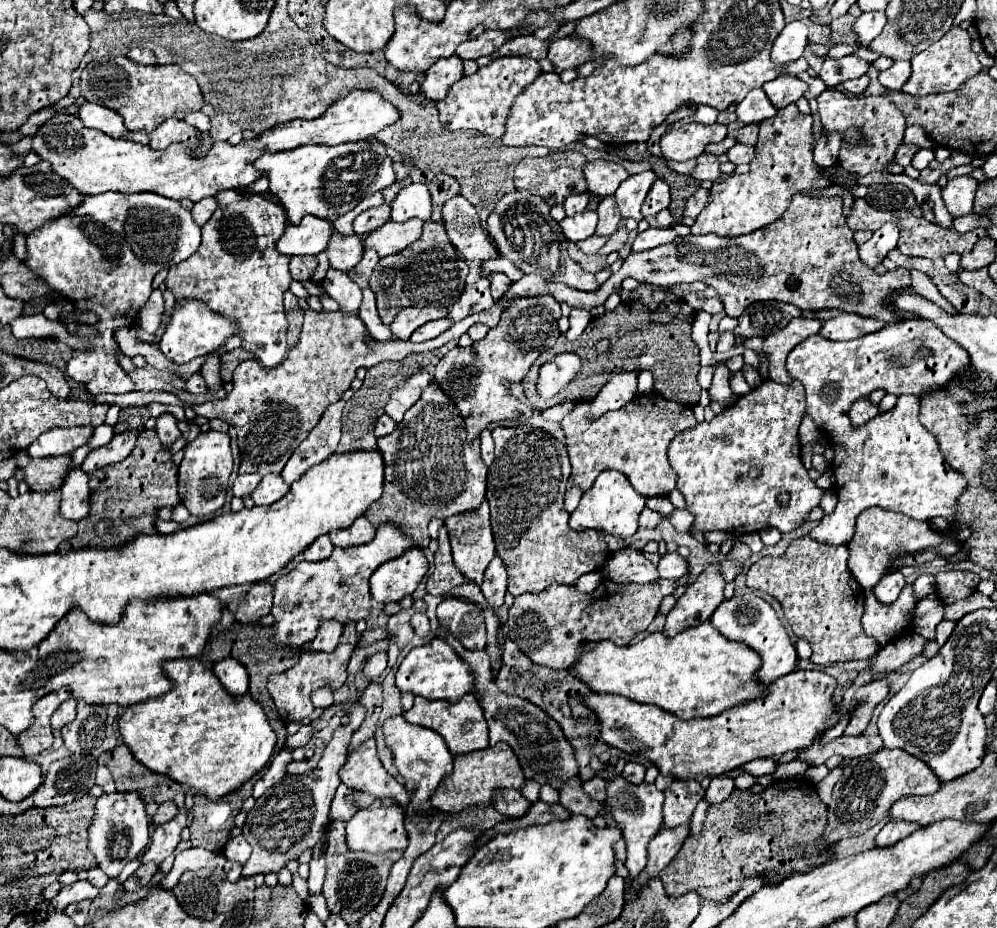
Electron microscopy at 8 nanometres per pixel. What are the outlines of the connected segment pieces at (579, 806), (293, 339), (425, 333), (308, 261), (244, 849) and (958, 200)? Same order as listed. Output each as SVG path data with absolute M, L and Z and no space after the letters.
M571 777L569 781L565 781L559 789L559 803L569 811L569 813L577 813L577 815L585 815L585 817L595 817L601 809L607 811L607 825L615 827L615 821L611 821L611 813L607 809L605 803L599 801L591 801L591 797L587 797L581 791L581 781L577 777Z
M285 293L285 313L287 313L287 321L289 321L289 329L287 329L287 343L289 349L297 343L299 333L301 333L301 323L303 323L303 311L297 305L297 297L293 293Z
M441 317L441 319L437 319L437 321L429 321L429 323L421 325L419 329L415 329L415 333L411 335L411 341L413 341L413 343L423 343L423 341L435 339L435 337L441 335L443 331L447 331L451 325L453 325L453 321L451 321L449 317Z
M291 257L289 271L295 281L305 281L313 275L317 267L317 257Z
M237 835L237 837L233 837L233 839L227 841L227 845L225 845L225 849L223 849L223 855L225 855L227 859L237 861L237 863L243 865L243 863L249 859L249 855L251 855L251 847L249 847L249 843L245 841L243 835Z
M969 175L955 177L947 183L943 189L943 201L947 205L947 211L951 213L953 219L959 219L963 215L973 213L973 201L975 201L975 191L977 191L977 181Z

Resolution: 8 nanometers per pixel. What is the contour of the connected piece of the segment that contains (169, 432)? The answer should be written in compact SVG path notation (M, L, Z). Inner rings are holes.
M163 413L157 417L155 431L157 431L157 435L165 447L169 447L177 437L181 437L181 433L177 429L177 419L171 413Z

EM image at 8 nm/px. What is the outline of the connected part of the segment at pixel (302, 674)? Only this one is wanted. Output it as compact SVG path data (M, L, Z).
M349 621L345 625L345 631L343 631L343 637L335 649L335 653L311 653L307 649L307 645L301 649L301 655L299 655L299 661L283 671L283 673L277 673L277 675L271 675L269 677L269 683L267 683L267 689L273 697L273 703L281 715L283 721L291 723L291 721L303 721L307 719L307 715L313 711L313 703L311 703L311 693L323 685L331 685L331 689L339 689L345 679L347 679L347 663L349 663L349 657L355 649L355 643L357 643L357 633L355 633L355 623Z

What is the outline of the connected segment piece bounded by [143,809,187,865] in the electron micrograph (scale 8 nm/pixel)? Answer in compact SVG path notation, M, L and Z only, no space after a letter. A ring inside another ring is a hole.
M181 809L179 815L173 817L169 823L155 827L153 835L151 835L151 845L143 853L143 861L155 861L159 865L165 857L169 857L179 843L179 833L183 827L187 827L187 811L185 809Z

